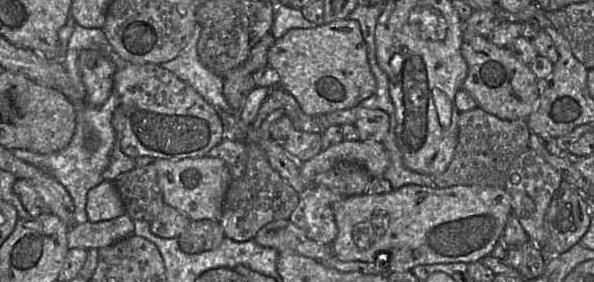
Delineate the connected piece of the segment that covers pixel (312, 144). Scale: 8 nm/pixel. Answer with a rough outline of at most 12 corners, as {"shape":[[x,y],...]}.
{"shape":[[286,115],[270,134],[298,163],[322,151],[322,134],[297,130]]}

